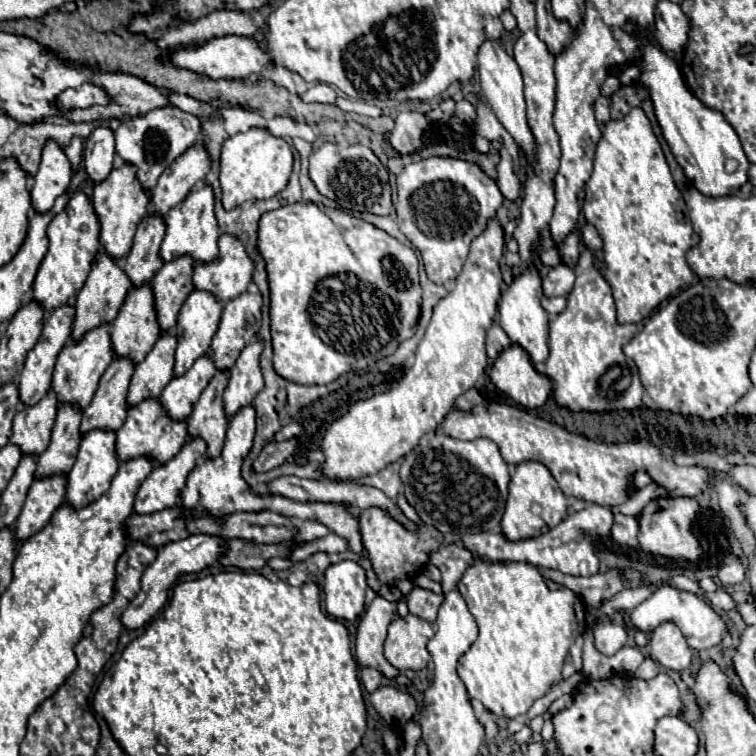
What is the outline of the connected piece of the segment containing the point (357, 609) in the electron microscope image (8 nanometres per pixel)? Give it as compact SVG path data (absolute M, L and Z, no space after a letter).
M358 562L332 564L324 576L324 606L332 618L356 620L364 612L366 574Z

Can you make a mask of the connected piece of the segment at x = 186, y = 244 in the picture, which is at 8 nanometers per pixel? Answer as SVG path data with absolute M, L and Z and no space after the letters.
M198 186L194 188L186 200L172 208L166 218L166 236L160 248L160 258L164 262L170 262L178 256L190 256L196 262L210 262L214 260L214 256L218 256L218 224L216 224L216 216L214 216L214 194L210 186Z

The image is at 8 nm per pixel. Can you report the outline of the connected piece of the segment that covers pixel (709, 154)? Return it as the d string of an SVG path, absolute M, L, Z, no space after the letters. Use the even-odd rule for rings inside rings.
M644 38L642 44L642 78L640 82L650 90L650 98L654 102L656 118L662 126L664 138L668 140L672 154L678 164L684 168L684 174L692 184L706 196L722 198L736 194L742 184L748 180L748 160L742 150L740 138L734 128L724 120L724 116L716 110L706 108L684 84L684 78L672 58L668 58L660 48L650 44ZM726 160L736 160L738 168L734 172L726 172Z

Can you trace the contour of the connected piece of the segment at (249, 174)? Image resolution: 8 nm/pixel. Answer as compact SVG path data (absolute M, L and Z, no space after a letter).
M250 128L248 132L240 132L230 136L222 144L220 152L220 188L222 188L222 206L224 210L232 210L246 200L266 200L286 188L290 172L292 172L292 150L290 146L262 128Z

